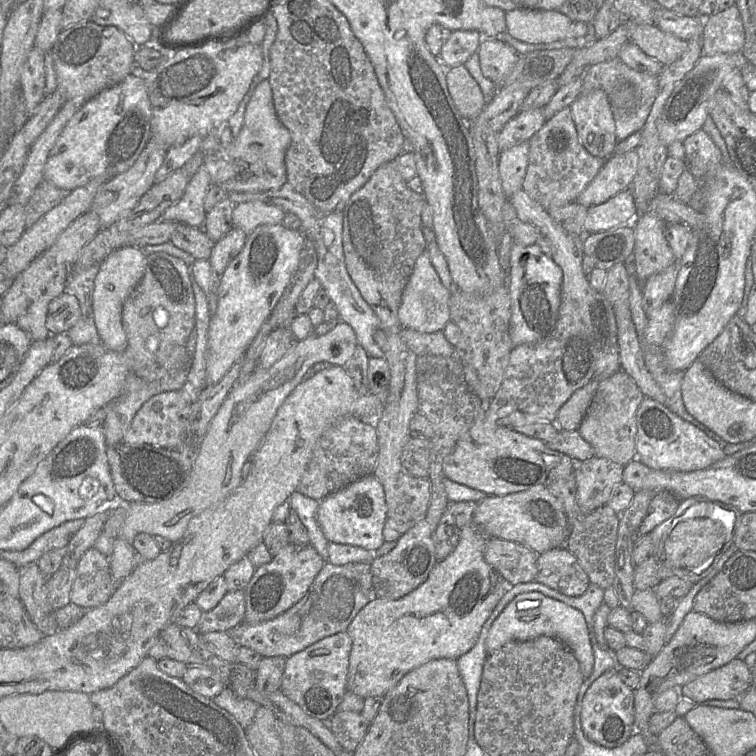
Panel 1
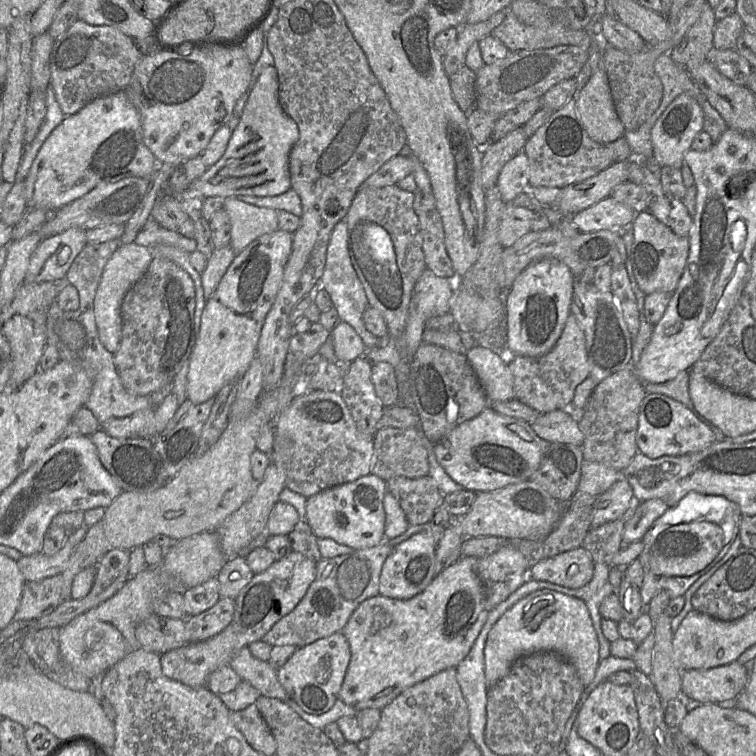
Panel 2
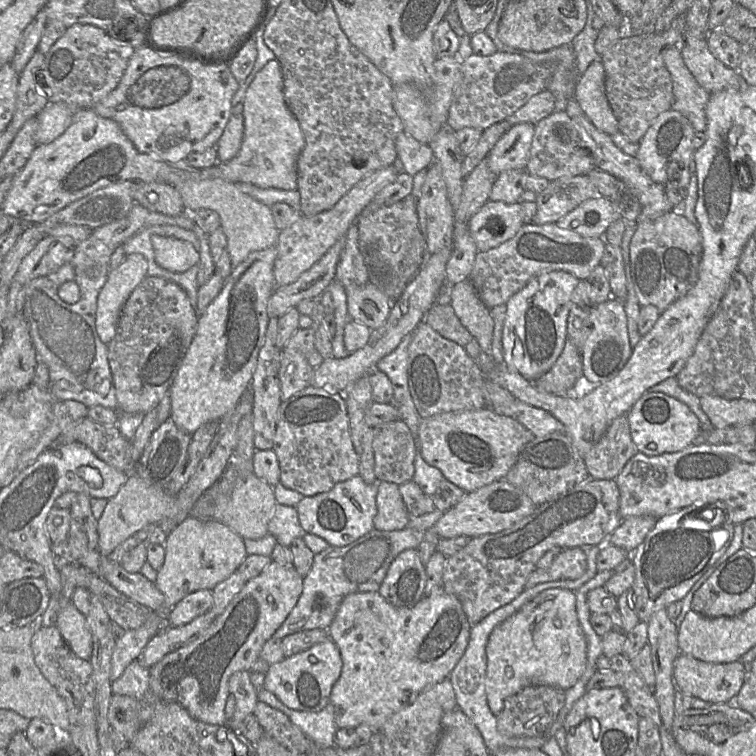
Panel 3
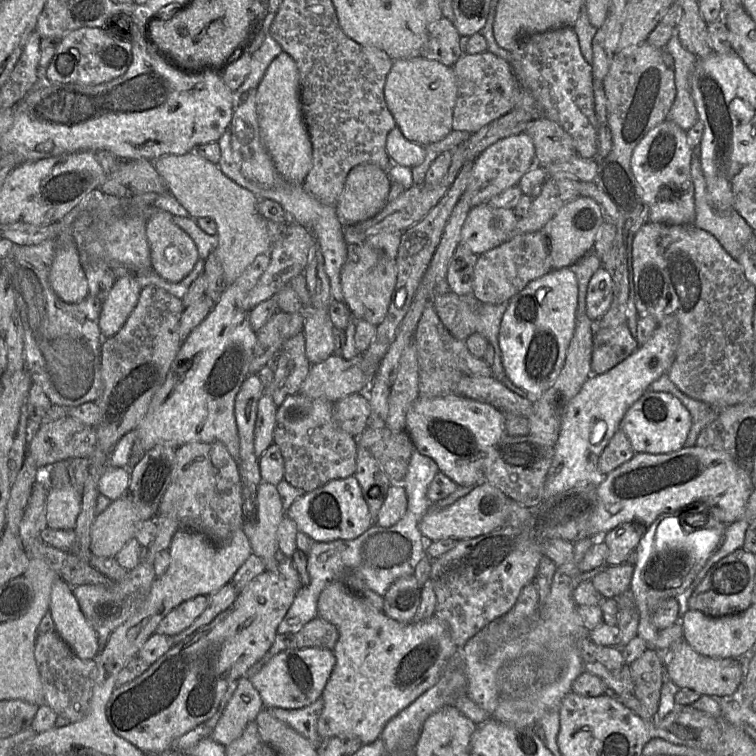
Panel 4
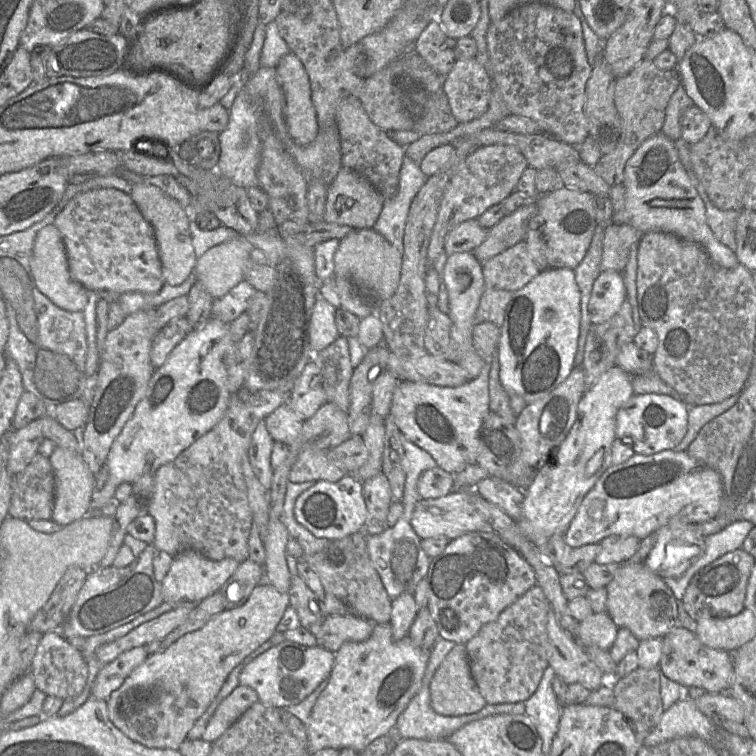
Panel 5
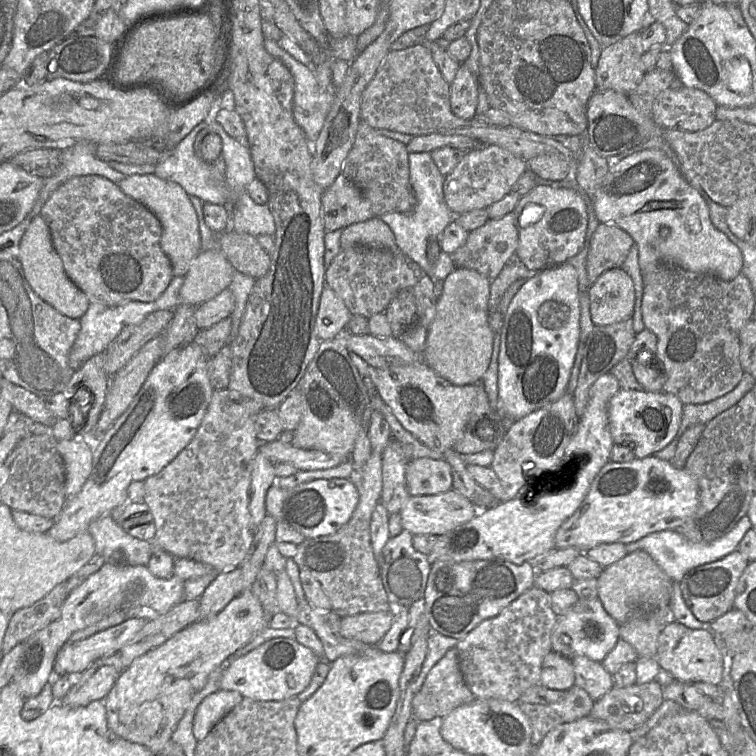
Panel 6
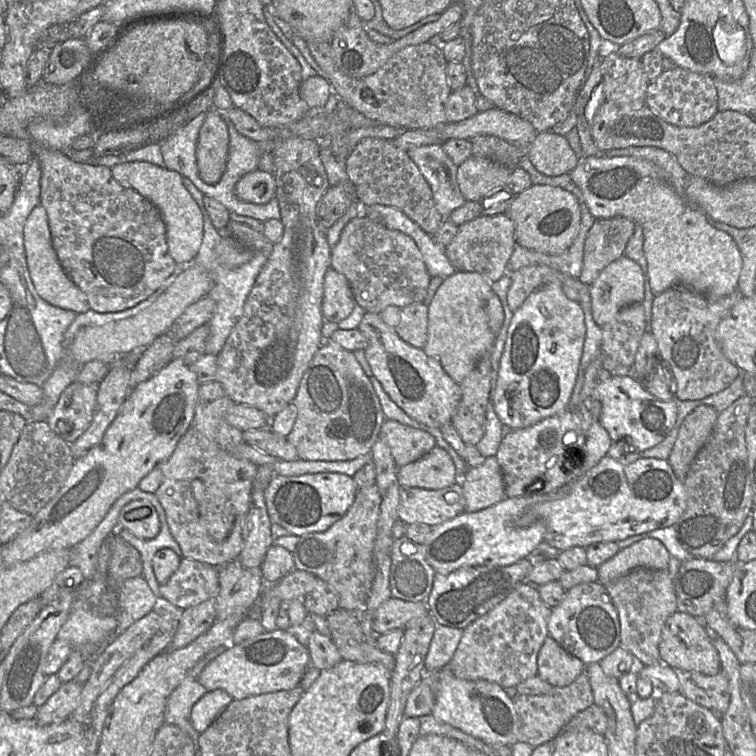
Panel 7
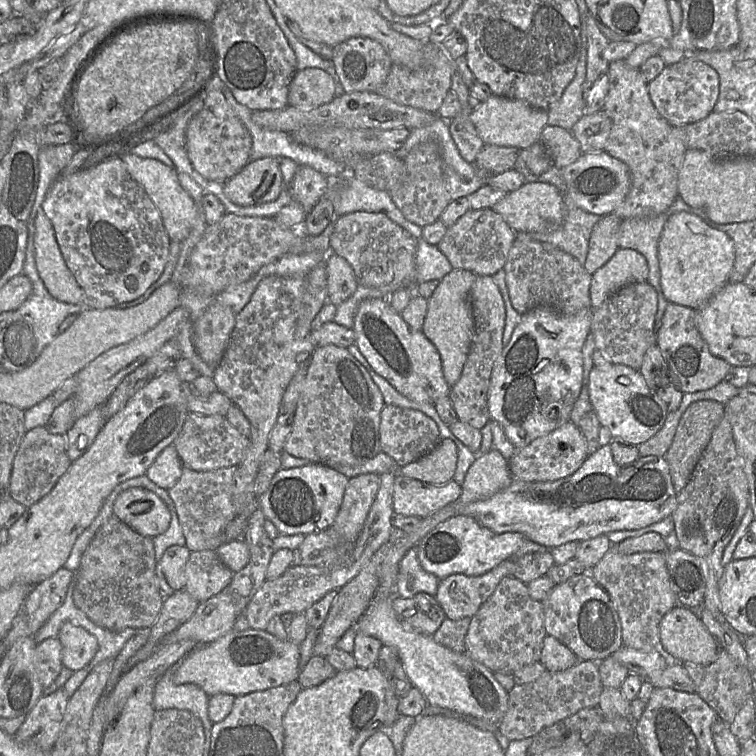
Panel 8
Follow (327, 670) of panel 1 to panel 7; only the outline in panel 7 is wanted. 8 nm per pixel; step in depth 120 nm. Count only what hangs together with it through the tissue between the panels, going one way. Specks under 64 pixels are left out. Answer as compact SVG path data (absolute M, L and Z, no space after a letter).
M275 629L236 644L210 661L199 673L198 681L207 691L221 689L233 699L241 700L249 696L289 690L296 687L306 667L310 663L307 647L300 644L287 630Z

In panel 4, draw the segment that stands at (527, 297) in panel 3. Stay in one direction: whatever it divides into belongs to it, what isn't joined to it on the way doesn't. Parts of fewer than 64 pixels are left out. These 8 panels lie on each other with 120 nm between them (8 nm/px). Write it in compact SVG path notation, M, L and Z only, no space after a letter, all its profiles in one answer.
M571 267L553 269L529 282L508 301L499 331L506 377L530 397L539 397L557 379L575 330L578 282Z

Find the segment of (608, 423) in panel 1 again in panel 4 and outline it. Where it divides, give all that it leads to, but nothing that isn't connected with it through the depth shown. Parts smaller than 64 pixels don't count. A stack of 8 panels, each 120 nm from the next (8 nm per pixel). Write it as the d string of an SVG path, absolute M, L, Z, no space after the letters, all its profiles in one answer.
M619 428L602 451L597 468L601 476L608 475L623 463L629 461L635 451L625 433Z

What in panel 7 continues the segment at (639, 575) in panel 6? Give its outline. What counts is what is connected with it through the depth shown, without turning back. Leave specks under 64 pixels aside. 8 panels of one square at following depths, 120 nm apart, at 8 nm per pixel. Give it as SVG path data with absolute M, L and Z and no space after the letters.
M645 538L620 549L613 557L597 567L598 581L602 585L637 568L666 570L670 554L657 539Z

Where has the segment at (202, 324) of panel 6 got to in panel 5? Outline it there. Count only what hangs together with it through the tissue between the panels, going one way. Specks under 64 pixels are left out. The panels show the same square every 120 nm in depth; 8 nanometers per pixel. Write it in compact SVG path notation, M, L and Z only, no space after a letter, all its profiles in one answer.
M243 280L224 296L214 299L211 316L230 323L247 311L255 293L256 289L247 280Z

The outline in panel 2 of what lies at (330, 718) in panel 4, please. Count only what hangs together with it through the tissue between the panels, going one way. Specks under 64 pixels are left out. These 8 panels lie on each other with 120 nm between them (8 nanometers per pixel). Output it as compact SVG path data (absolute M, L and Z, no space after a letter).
M472 556L460 557L457 561L452 563L440 574L436 575L423 591L410 599L393 599L381 596L379 594L377 596L368 598L360 603L359 606L351 614L344 628L339 631L342 632L348 640L351 651L351 659L341 689L339 691L338 699L353 707L358 712L366 708L382 709L410 686L413 686L414 684L421 682L445 669L455 668L470 651L475 639L477 638L481 628L483 627L487 619L488 613L490 612L487 611L485 608L483 586L476 572L476 563L478 559L479 558Z

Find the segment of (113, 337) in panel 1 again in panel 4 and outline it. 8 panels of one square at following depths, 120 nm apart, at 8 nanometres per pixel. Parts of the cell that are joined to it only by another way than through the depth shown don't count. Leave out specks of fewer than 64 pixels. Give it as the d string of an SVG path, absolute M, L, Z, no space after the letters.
M131 272L115 280L102 302L99 315L100 330L105 338L115 335L125 324L139 300L140 291L136 273Z

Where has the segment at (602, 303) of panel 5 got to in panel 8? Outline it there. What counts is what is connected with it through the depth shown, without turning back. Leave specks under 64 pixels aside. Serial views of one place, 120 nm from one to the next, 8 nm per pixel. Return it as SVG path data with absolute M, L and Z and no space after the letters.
M619 248L593 275L590 285L591 308L597 308L617 290L633 282L645 282L648 265L645 257L630 248Z

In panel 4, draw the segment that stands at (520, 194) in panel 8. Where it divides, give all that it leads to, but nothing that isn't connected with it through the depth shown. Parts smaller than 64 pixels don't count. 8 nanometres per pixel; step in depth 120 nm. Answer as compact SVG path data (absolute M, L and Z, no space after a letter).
M580 195L566 203L541 229L549 247L553 269L571 267L592 251L603 222L601 207L593 198Z

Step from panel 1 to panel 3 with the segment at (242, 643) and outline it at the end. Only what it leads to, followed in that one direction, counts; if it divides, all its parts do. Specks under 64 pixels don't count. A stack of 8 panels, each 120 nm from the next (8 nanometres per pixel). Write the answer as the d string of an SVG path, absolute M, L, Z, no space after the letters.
M409 527L397 531L372 529L347 546L330 546L314 555L312 567L303 579L303 590L296 605L271 638L283 639L305 630L328 629L343 598L352 593L377 592L392 561L404 550L417 549L422 535L423 532Z

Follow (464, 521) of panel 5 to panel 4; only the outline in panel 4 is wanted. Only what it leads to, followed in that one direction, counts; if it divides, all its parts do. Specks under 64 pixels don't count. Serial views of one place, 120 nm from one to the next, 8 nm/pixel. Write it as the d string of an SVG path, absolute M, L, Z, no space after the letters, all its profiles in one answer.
M484 482L450 506L445 508L431 507L419 523L420 532L426 542L438 541L445 538L462 540L487 534L500 528L508 521L509 499L499 488L488 482Z

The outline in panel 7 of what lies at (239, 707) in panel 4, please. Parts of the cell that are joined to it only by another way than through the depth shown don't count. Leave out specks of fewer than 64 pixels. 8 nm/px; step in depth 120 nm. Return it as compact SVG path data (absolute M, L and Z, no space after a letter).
M224 690L207 691L192 708L190 719L193 728L203 733L232 701L233 698Z

